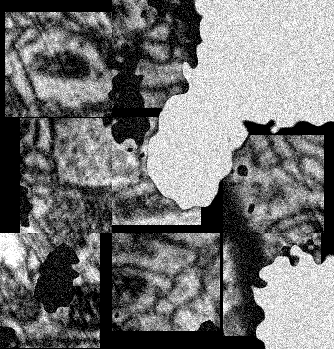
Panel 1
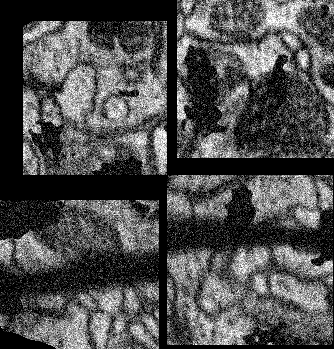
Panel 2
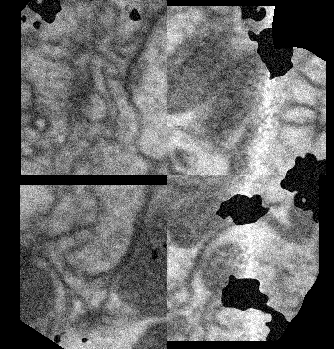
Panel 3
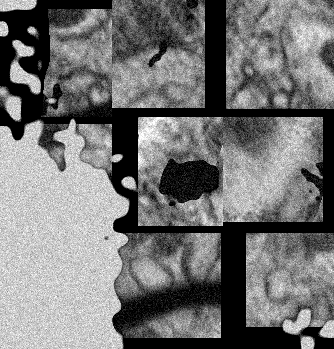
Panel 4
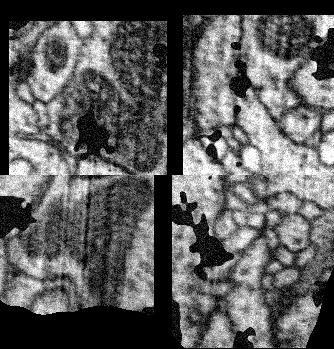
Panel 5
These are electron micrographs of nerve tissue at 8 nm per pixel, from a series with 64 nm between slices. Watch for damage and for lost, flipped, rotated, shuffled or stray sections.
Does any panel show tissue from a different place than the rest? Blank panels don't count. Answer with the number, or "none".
none

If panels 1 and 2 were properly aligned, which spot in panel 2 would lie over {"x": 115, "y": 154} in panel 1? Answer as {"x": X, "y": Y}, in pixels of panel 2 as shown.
{"x": 216, "y": 206}

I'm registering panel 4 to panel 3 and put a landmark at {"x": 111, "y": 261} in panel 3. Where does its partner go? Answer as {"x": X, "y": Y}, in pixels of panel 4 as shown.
{"x": 177, "y": 54}

